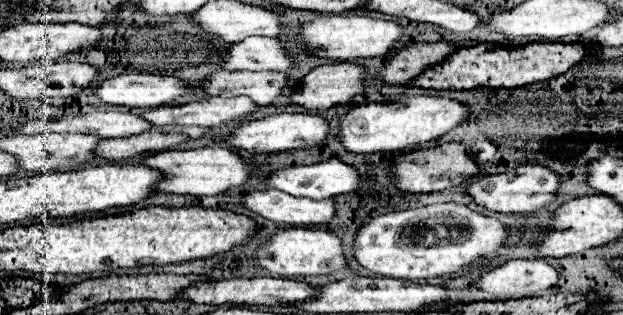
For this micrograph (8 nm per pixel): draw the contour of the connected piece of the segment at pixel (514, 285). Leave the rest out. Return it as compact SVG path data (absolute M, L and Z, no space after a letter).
M544 258L536 260L508 260L478 280L478 288L492 294L492 298L524 298L540 296L560 280L560 268L548 264Z

